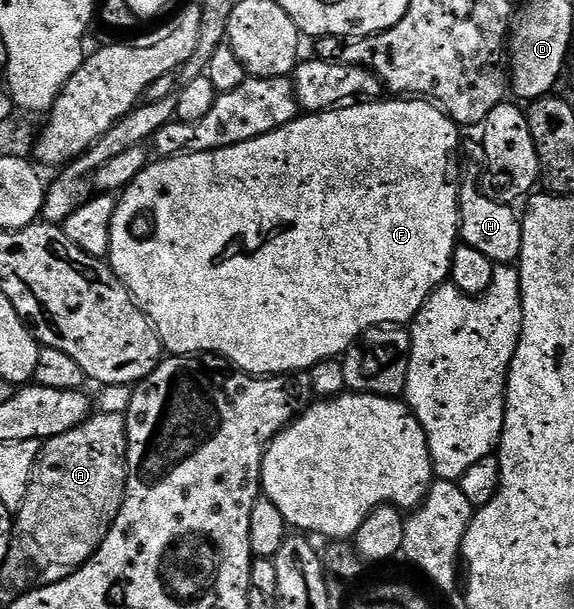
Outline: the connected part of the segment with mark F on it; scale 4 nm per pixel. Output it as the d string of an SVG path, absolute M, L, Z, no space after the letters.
M377 100L374 102L363 102L350 108L340 108L338 110L327 110L321 114L305 113L297 117L295 122L286 124L266 136L258 136L254 140L239 142L226 148L218 148L210 152L194 152L193 154L179 154L173 158L160 158L149 161L147 168L140 173L135 180L119 195L114 212L114 220L110 228L110 252L107 261L110 263L112 271L120 277L120 282L124 285L133 298L136 305L143 310L156 327L160 342L164 345L165 351L172 356L199 356L201 354L214 354L217 358L225 358L227 362L246 371L248 374L257 376L271 376L273 374L298 374L312 369L314 364L318 364L327 358L340 358L360 341L361 337L370 328L375 326L398 326L403 327L411 323L417 312L426 304L426 300L434 293L438 287L445 285L449 281L451 272L451 258L458 245L460 236L460 188L462 177L456 171L456 166L452 163L452 157L456 154L456 149L460 146L461 127L457 126L439 106L427 100L392 100L396 102L384 102Z

